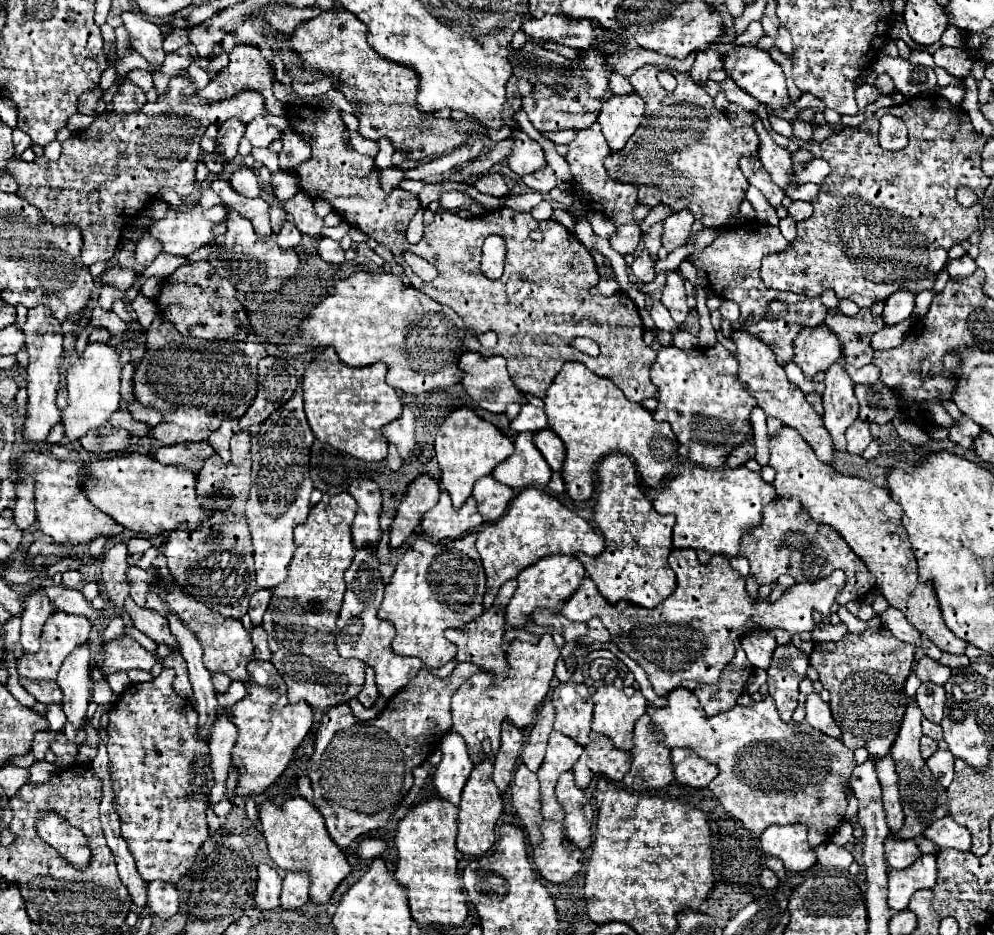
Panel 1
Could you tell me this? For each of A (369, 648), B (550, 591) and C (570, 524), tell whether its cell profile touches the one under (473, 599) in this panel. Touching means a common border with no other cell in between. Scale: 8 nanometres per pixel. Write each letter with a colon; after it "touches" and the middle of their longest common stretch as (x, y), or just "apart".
A: touches (395, 632)
B: apart
C: touches (483, 569)

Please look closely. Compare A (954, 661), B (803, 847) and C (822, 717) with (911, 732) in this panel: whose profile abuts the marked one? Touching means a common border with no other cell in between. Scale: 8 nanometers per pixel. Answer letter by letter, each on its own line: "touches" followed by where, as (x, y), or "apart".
A: apart
B: apart
C: apart

